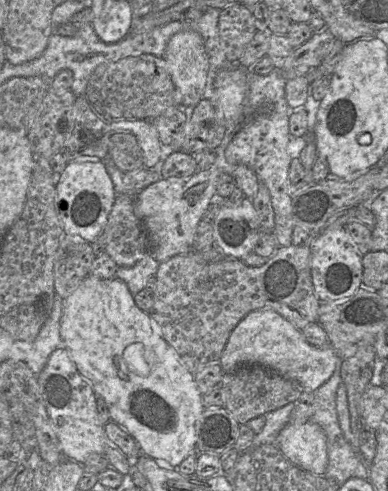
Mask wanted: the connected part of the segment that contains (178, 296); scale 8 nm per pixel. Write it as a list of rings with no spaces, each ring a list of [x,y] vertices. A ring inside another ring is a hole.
[[[306,243],[304,245],[290,245],[288,247],[277,247],[273,253],[271,259],[262,266],[248,266],[242,259],[226,258],[215,262],[206,261],[199,252],[190,250],[186,253],[175,255],[168,260],[159,263],[158,270],[155,274],[156,288],[153,293],[154,304],[150,310],[150,316],[158,323],[161,328],[161,336],[166,342],[177,352],[182,362],[187,369],[195,374],[203,366],[208,363],[219,362],[220,356],[226,346],[228,338],[232,330],[236,325],[250,312],[259,309],[272,309],[275,312],[282,315],[285,319],[290,321],[299,330],[303,329],[310,323],[318,321],[318,310],[321,305],[321,301],[315,294],[312,278],[311,278],[311,258],[310,258],[311,244]]]

